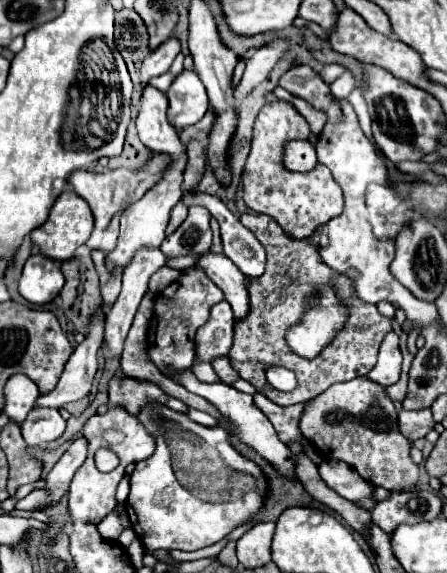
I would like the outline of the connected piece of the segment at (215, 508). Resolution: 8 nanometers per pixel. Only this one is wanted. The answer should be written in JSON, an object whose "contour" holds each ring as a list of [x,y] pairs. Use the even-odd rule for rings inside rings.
{"contour":[[[147,404],[137,417],[147,431],[156,437],[155,453],[149,459],[135,463],[135,469],[131,473],[131,493],[127,497],[127,507],[125,507],[129,521],[133,525],[133,531],[137,533],[137,537],[141,539],[145,549],[149,549],[149,551],[153,551],[153,549],[195,551],[207,547],[207,545],[213,545],[215,541],[223,539],[233,529],[237,529],[239,525],[249,523],[251,517],[263,509],[263,491],[257,491],[257,499],[243,499],[239,503],[205,503],[205,501],[191,497],[191,493],[187,493],[187,489],[183,489],[175,481],[175,475],[171,469],[171,457],[169,457],[167,447],[163,445],[161,427],[153,421],[155,415],[179,421],[181,428],[199,433],[199,437],[203,437],[217,451],[223,453],[223,459],[233,469],[261,469],[255,461],[251,461],[249,457],[239,453],[233,445],[229,445],[229,433],[223,427],[219,427],[219,425],[217,427],[205,427],[205,425],[191,421],[183,413],[167,409],[164,405]]]}

